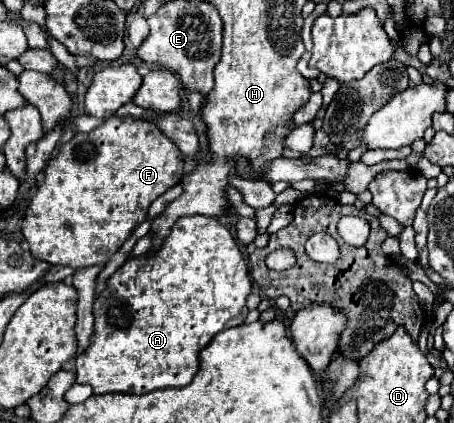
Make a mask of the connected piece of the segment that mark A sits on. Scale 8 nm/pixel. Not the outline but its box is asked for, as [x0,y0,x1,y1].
[74,216,252,394]

